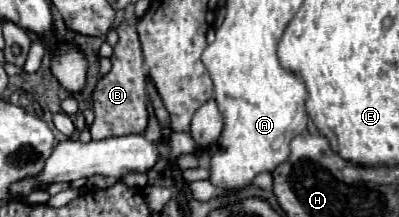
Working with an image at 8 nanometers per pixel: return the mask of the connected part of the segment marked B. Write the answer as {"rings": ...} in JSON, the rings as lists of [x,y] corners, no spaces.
{"rings":[[[121,22],[119,28],[119,42],[111,56],[111,72],[103,76],[93,92],[93,110],[95,122],[91,126],[91,134],[105,134],[111,136],[127,136],[127,134],[143,134],[149,122],[147,112],[147,90],[145,90],[145,72],[143,72],[143,54],[137,30],[131,28],[127,22]]]}

